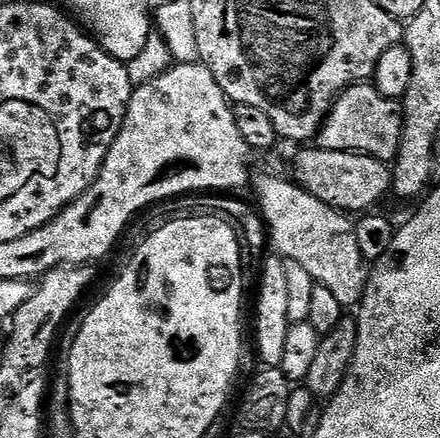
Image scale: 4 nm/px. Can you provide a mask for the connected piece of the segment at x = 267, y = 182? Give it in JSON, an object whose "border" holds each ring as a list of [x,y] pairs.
{"border":[[[257,176],[253,177],[252,188],[254,184],[254,192],[258,195],[257,207],[268,229],[273,251],[285,261],[304,266],[304,270],[312,274],[315,285],[323,285],[340,305],[352,308],[360,304],[368,272],[357,245],[355,223],[345,213],[304,191],[301,184],[293,179]]]}

